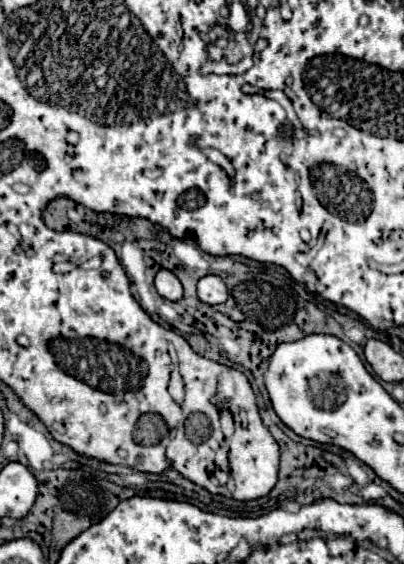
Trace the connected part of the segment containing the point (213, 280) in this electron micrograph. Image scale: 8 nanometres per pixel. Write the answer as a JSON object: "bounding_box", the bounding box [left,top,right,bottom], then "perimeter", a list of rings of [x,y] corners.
{"bounding_box":[197,274,229,304],"perimeter":[[[215,274],[203,276],[197,284],[197,292],[199,292],[199,300],[205,304],[221,304],[229,296],[225,282],[221,280],[221,276]]]}

